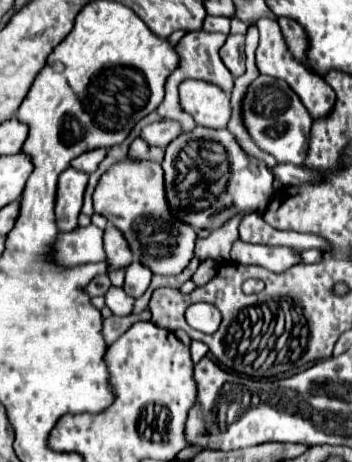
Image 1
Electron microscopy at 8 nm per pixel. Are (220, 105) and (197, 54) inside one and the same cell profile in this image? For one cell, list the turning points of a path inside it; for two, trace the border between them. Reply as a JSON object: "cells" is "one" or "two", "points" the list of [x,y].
{"cells":"two","points":[[198,125],[194,117],[190,113],[186,113],[180,104],[179,85],[184,80],[198,79],[211,82],[219,86],[224,92],[230,94]]}

